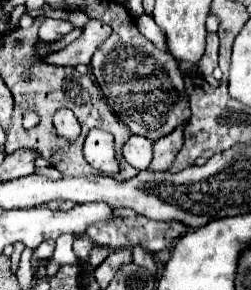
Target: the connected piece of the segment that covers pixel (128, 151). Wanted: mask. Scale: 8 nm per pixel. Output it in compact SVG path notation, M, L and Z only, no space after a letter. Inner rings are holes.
M132 135L126 145L122 147L122 157L138 171L144 171L152 159L152 141L148 141L146 137L138 137Z

